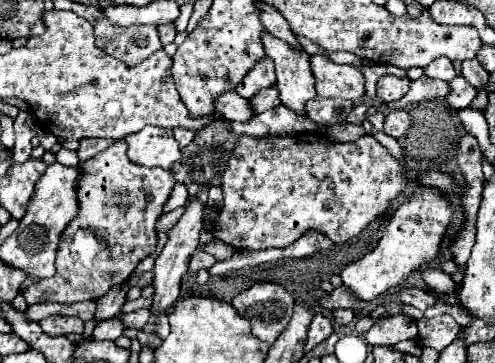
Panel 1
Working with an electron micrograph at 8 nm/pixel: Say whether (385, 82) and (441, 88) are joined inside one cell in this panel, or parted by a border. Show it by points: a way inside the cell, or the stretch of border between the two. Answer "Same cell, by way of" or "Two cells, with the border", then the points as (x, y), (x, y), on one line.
Two cells, with the border (385, 106), (387, 106), (391, 102), (398, 101), (404, 98), (404, 96), (406, 96), (409, 90), (409, 80)

